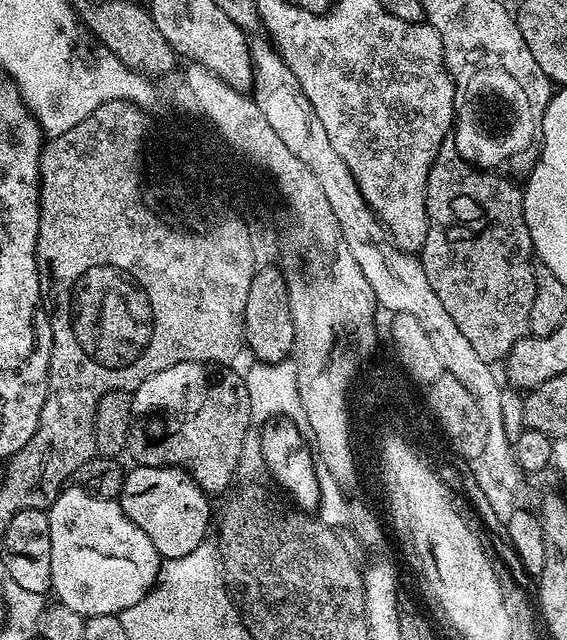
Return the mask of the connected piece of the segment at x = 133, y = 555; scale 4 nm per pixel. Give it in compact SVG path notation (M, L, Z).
M64 488L57 500L46 511L49 520L49 548L51 549L51 590L56 594L58 605L65 605L73 612L91 617L97 614L123 613L127 606L137 604L155 585L161 569L161 559L153 540L125 516L118 501L98 498L78 488Z

